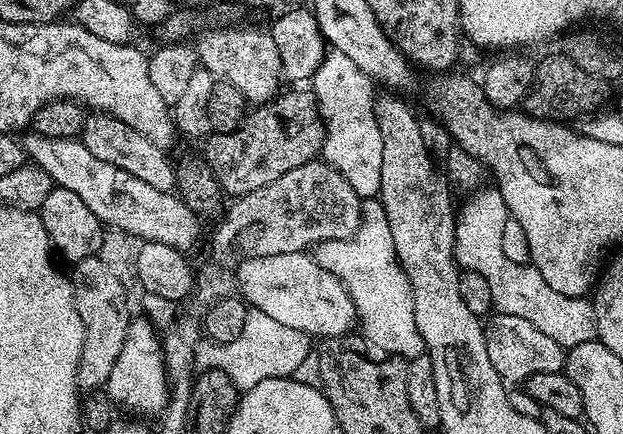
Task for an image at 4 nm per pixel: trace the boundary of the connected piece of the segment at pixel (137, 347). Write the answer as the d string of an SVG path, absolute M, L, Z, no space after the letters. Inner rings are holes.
M131 319L128 334L124 338L124 346L120 350L120 358L116 358L116 363L112 365L112 374L108 374L108 382L104 389L110 396L112 404L119 409L127 408L130 411L127 413L137 414L142 418L161 417L162 411L166 408L167 398L170 396L170 388L166 382L162 336L159 329L149 320Z

